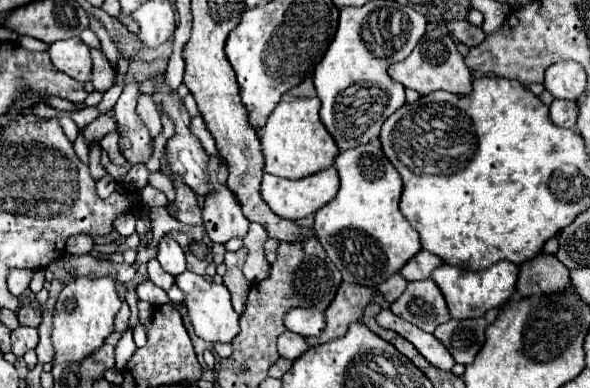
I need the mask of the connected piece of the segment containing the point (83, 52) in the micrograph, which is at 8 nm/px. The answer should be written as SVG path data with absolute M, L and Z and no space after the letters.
M67 38L67 40L57 40L49 46L49 56L53 66L71 76L73 80L79 82L89 82L91 78L91 56L89 56L89 46L81 38Z

